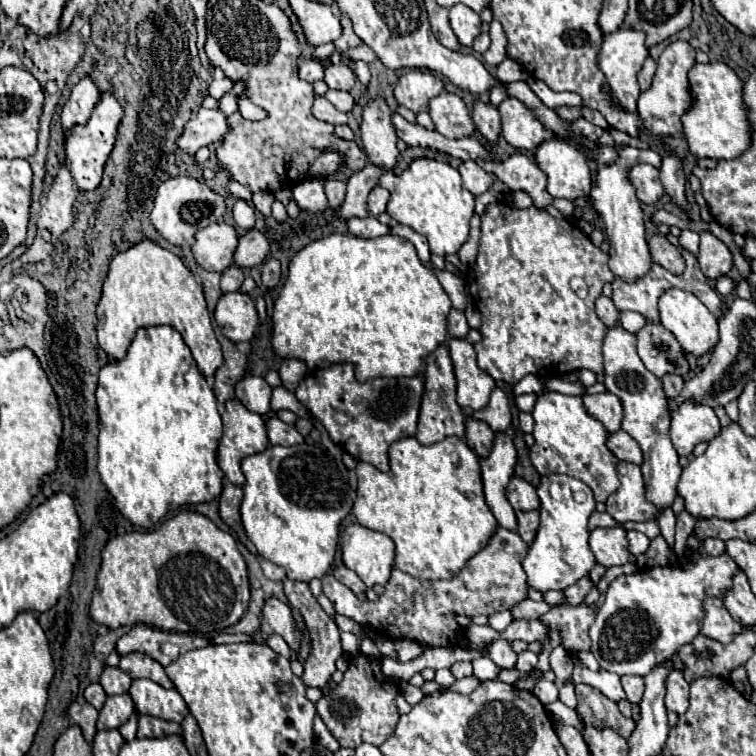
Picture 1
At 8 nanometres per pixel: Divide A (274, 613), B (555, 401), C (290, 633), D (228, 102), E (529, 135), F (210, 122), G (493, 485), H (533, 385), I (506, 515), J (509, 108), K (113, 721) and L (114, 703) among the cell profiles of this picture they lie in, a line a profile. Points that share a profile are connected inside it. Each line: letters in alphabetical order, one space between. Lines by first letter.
A C
B
D
E J
F
G I
H
K L

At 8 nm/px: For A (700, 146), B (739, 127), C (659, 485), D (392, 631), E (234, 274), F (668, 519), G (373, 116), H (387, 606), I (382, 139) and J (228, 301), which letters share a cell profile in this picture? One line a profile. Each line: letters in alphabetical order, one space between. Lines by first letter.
A B
C
D H
E
F
G I
J

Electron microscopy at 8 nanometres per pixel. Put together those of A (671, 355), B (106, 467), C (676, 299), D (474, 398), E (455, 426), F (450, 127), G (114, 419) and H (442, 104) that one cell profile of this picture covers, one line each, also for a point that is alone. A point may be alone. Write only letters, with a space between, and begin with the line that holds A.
A
B G
C
D
E
F H

